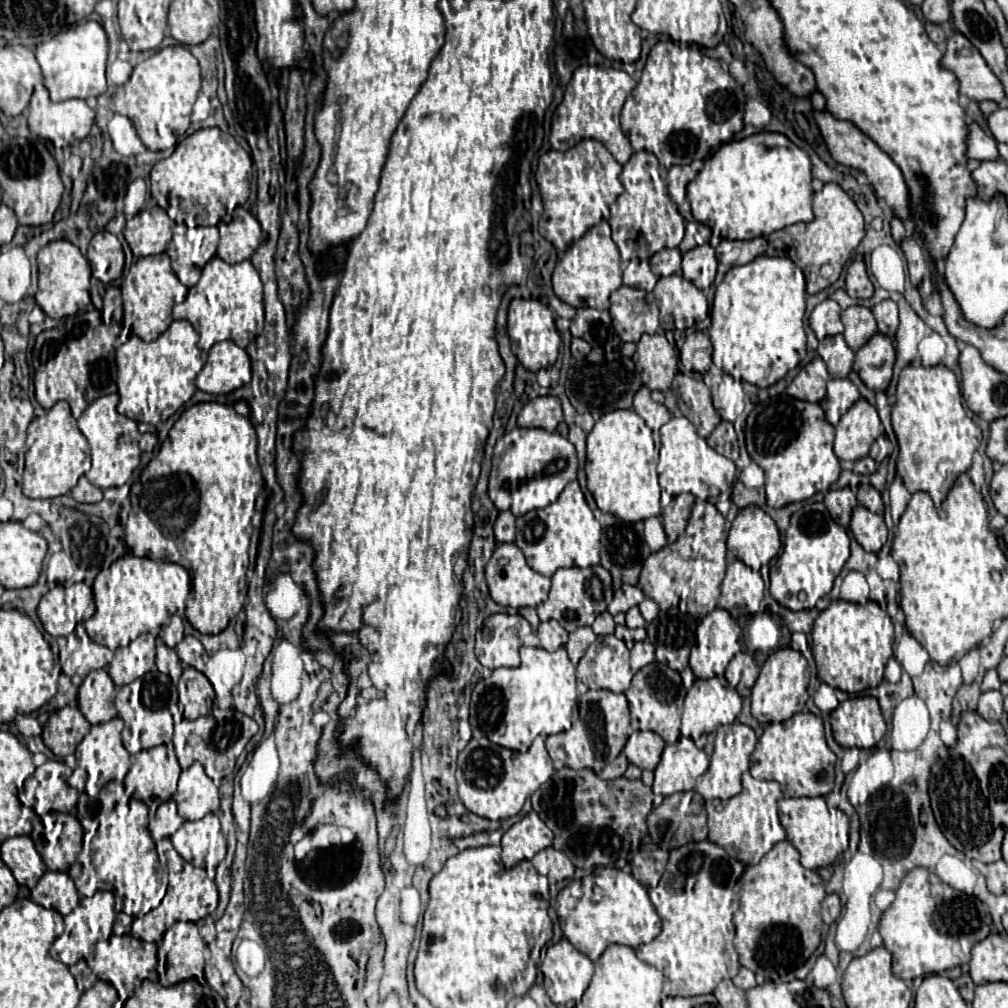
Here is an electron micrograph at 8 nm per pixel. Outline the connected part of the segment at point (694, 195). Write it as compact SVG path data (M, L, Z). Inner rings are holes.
M754 133L742 141L724 143L688 185L688 201L696 221L711 227L711 246L722 239L768 237L788 225L812 221L810 157L780 133Z

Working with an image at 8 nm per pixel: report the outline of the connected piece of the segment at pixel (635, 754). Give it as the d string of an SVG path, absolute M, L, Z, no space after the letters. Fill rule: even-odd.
M634 731L624 747L628 761L640 769L656 769L666 743L658 733Z

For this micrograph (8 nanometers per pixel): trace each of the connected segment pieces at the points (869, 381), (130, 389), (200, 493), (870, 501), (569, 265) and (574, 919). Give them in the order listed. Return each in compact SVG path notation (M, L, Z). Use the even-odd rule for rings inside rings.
M876 333L864 347L860 347L860 351L856 353L856 363L858 363L858 375L860 379L870 387L876 389L876 377L878 377L878 369L884 367L884 357L886 355L896 355L892 343L888 341L888 337Z
M174 321L156 341L140 341L140 337L132 335L122 347L116 349L117 392L120 395L118 413L134 419L136 423L160 423L172 417L196 391L196 375L204 367L202 351L198 349L198 333L188 321Z
M192 405L180 415L180 419L170 429L168 438L161 444L159 453L142 471L142 491L138 497L140 509L132 509L126 523L126 545L130 545L136 557L172 561L190 573L192 584L186 601L186 619L204 635L222 633L245 603L254 501L264 487L256 447L258 439L250 419L238 415L230 405Z
M866 485L858 493L858 503L864 505L866 509L870 509L870 511L878 511L880 505L882 505L882 499L880 499L880 493L872 485Z
M600 221L598 225L588 229L588 233L564 253L564 257L558 261L552 273L552 285L554 285L554 293L564 303L576 309L610 307L610 293L622 287L622 269L620 269L620 253L610 237L610 225L606 221Z
M596 867L590 875L566 885L556 897L556 913L564 937L592 961L596 961L612 943L638 947L650 943L662 929L662 919L658 917L646 887L616 867Z

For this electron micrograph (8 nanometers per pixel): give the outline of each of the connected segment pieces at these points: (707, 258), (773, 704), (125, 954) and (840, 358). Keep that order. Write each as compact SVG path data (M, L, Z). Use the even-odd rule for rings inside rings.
M708 243L690 249L682 257L682 275L688 281L692 281L698 289L708 289L712 285L716 277L716 267L716 253Z
M786 647L770 653L766 663L762 665L760 677L752 687L752 717L760 723L782 723L804 709L810 694L810 671L802 653Z
M112 935L106 941L98 941L94 955L86 962L98 979L110 983L118 991L122 1001L126 1001L134 993L138 983L142 983L146 979L158 981L158 977L156 977L157 944L140 941L132 935L122 935L122 937Z
M832 335L820 341L818 355L824 359L832 377L848 377L854 365L854 351L846 345L842 335Z

